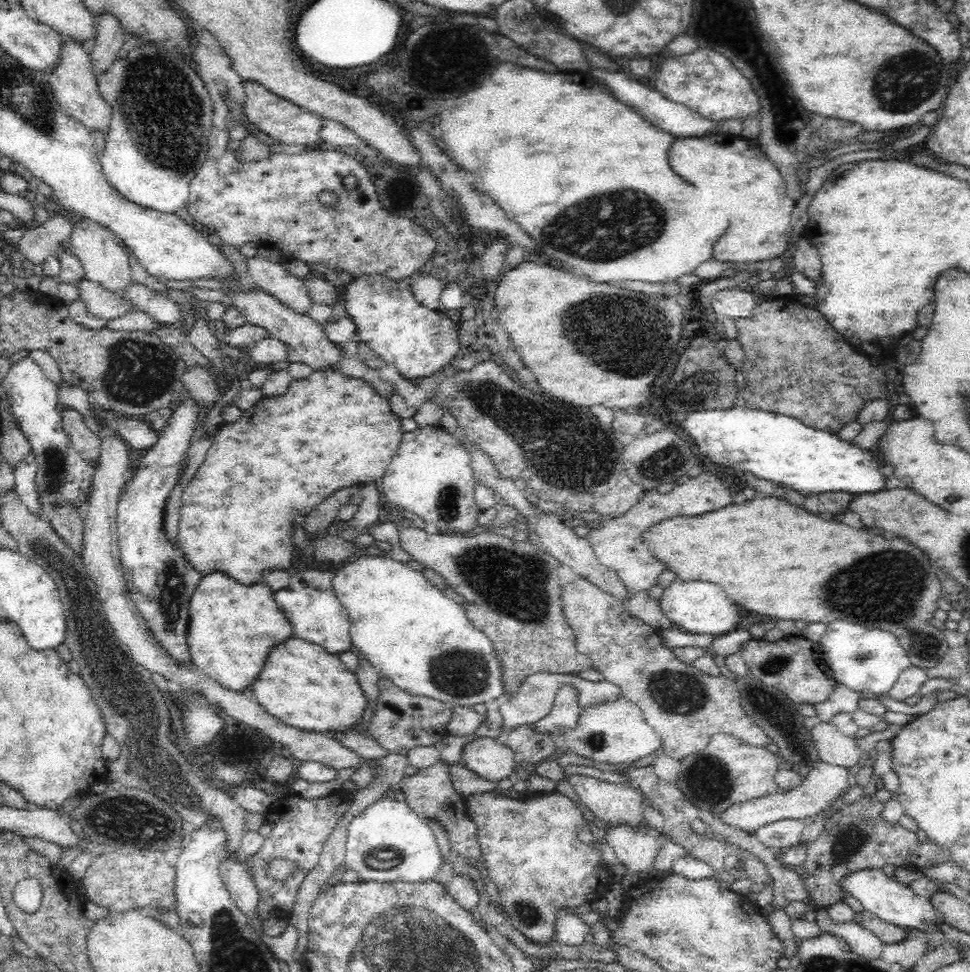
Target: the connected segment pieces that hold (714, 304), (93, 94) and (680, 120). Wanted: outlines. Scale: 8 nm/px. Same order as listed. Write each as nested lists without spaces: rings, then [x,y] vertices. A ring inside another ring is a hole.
[[[728,287],[722,290],[719,290],[712,297],[711,307],[713,313],[717,316],[718,319],[727,316],[727,318],[739,319],[747,317],[752,314],[756,302],[754,302],[755,292],[748,292],[745,290],[739,289],[736,287]]]
[[[65,38],[58,61],[54,64],[54,68],[46,73],[46,76],[56,100],[69,118],[80,121],[90,132],[92,130],[108,132],[111,108],[97,90],[97,80],[93,73],[89,44]]]
[[[591,68],[592,74],[595,80],[606,84],[610,88],[610,92],[614,94],[616,100],[628,104],[634,112],[638,112],[646,122],[650,122],[652,126],[668,132],[676,138],[702,138],[704,135],[717,135],[720,132],[726,132],[726,128],[722,126],[720,122],[712,122],[709,118],[704,118],[701,114],[690,110],[687,106],[678,104],[677,102],[672,102],[671,100],[666,100],[664,95],[660,96],[658,91],[654,92],[654,88],[646,88],[634,80],[628,80],[626,76],[622,74],[614,74],[614,72],[606,72],[602,68]]]

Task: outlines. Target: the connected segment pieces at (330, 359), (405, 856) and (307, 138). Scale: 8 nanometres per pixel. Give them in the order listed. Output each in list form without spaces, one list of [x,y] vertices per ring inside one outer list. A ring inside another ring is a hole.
[[[237,275],[232,276],[230,280],[219,281],[219,283],[224,285],[222,288],[224,295],[229,297],[232,306],[245,316],[248,323],[266,329],[269,336],[281,340],[287,346],[289,363],[302,362],[317,371],[337,368],[339,362],[343,360],[341,345],[332,342],[327,337],[325,328],[308,315],[288,308],[283,302],[258,286],[243,288]]]
[[[403,798],[378,799],[354,816],[346,829],[345,862],[360,881],[418,883],[437,877],[443,857],[434,832]]]
[[[246,81],[243,83],[243,88],[245,99],[241,105],[242,114],[250,127],[258,127],[267,138],[272,138],[282,144],[302,144],[307,147],[320,142],[318,136],[318,130],[322,128],[320,116],[296,106],[288,99],[276,96],[260,83]]]

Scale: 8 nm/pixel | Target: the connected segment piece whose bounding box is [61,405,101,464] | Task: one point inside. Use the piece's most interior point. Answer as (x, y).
(85, 442)

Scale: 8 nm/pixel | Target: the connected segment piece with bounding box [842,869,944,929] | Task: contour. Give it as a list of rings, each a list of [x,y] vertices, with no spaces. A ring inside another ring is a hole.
[[[881,869],[858,870],[848,874],[842,881],[843,899],[850,895],[862,903],[864,911],[874,913],[883,922],[896,927],[906,926],[916,929],[920,924],[939,925],[943,916],[932,907],[930,898],[919,898],[909,887],[900,885],[894,878],[888,878]]]

